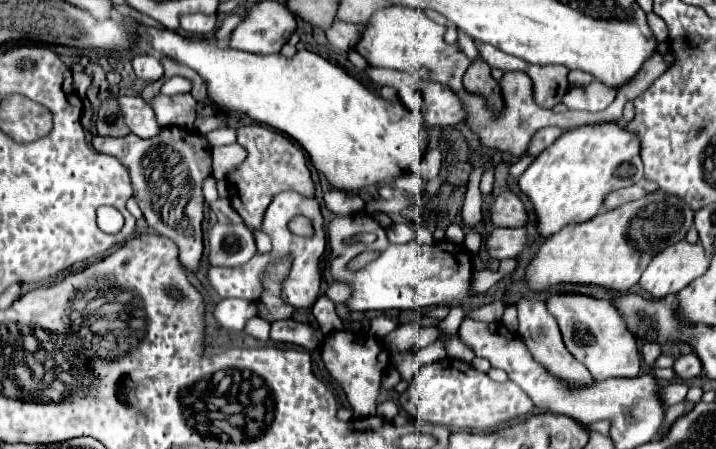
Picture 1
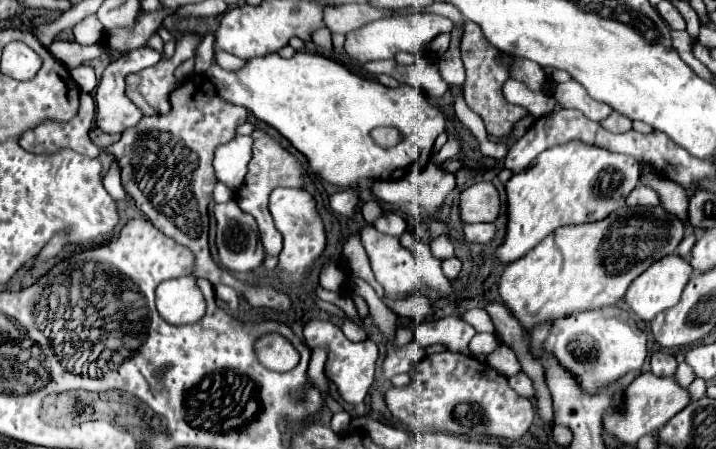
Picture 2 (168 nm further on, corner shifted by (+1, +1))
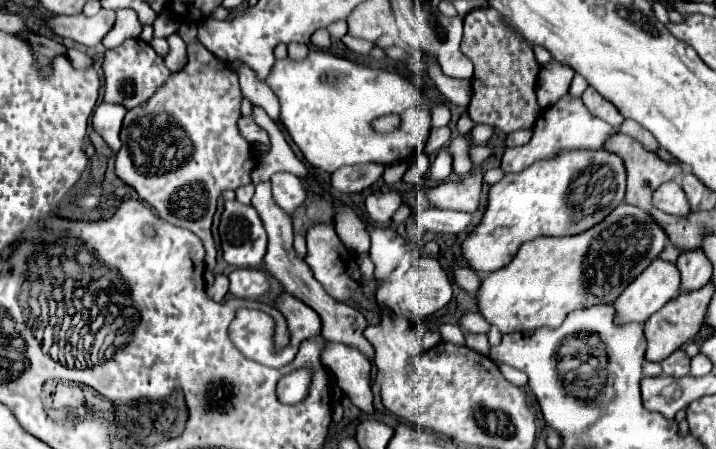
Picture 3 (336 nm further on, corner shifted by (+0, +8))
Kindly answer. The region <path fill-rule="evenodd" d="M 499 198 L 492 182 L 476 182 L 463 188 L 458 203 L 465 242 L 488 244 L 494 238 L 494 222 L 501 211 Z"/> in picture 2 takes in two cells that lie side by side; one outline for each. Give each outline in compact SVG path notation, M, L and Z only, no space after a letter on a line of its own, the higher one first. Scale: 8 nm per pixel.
M476 182L459 195L459 215L464 224L494 223L501 211L500 195L492 182Z
M494 223L464 224L462 228L464 241L469 244L488 244L494 238L495 226Z

